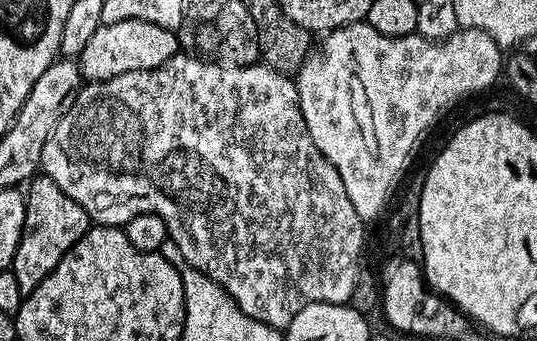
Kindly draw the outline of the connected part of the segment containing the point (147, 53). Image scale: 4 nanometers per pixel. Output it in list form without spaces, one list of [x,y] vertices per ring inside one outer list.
[[[125,19],[121,23],[102,24],[93,31],[85,51],[77,59],[84,82],[108,81],[129,71],[156,69],[180,52],[176,30],[157,27],[157,23],[145,23],[141,19]]]

